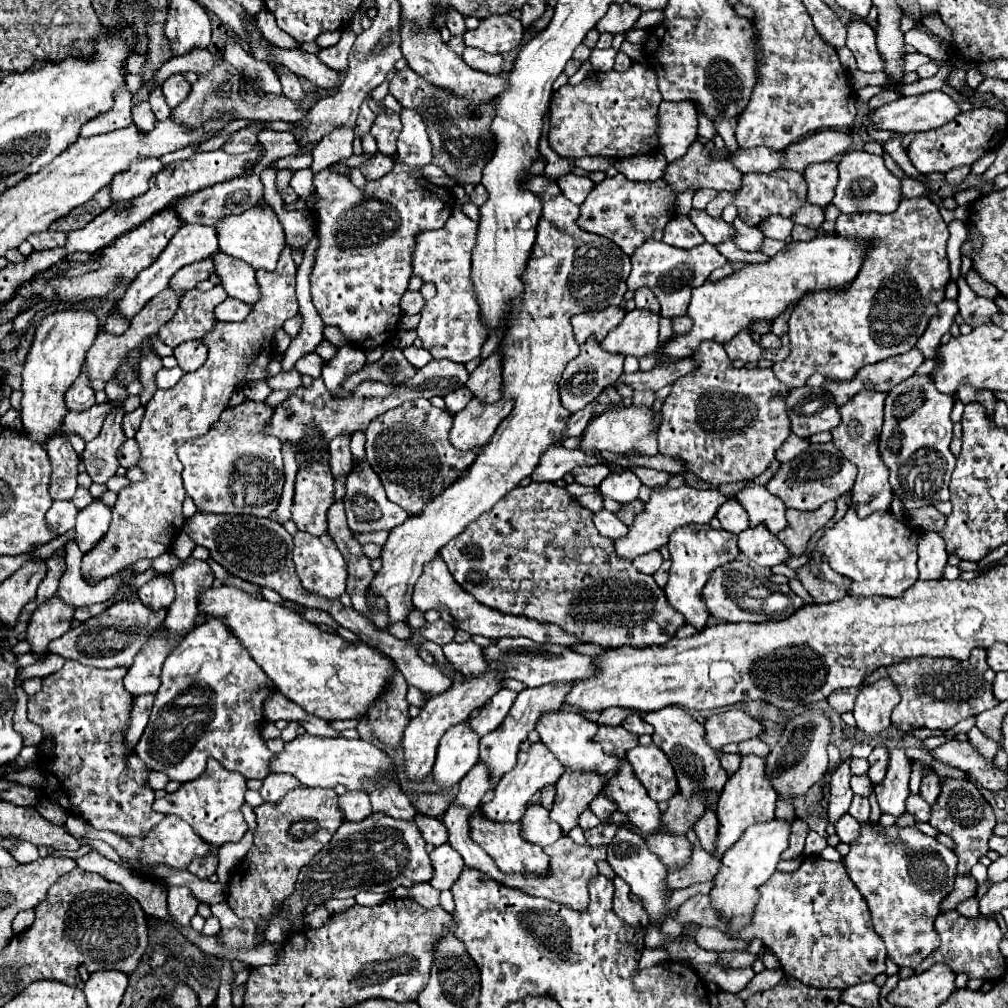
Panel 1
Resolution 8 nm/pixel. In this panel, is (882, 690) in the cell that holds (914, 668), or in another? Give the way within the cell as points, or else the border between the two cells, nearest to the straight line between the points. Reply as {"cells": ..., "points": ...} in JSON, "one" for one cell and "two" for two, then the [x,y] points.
{"cells":"two","points":[[862,686],[872,685],[875,681],[880,680],[880,678],[889,678],[896,685],[897,691],[901,696],[901,702],[893,709],[891,717]]}

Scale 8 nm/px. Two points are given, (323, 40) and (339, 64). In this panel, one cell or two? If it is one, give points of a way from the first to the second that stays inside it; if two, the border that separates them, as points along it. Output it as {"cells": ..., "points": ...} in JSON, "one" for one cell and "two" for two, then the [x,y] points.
{"cells":"two","points":[[322,49],[326,49],[327,47],[333,47],[333,45],[337,45],[337,43],[339,43],[339,41],[341,40],[342,30]]}

